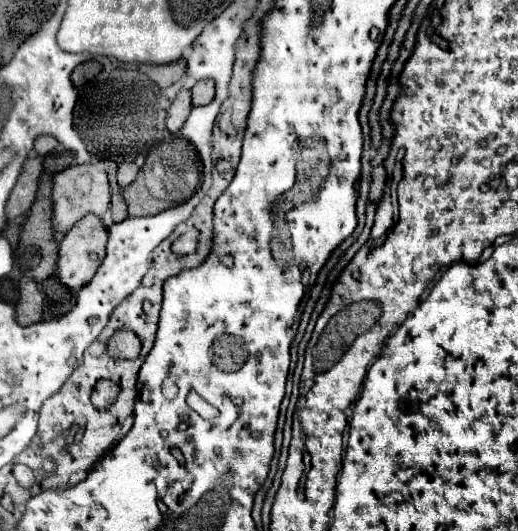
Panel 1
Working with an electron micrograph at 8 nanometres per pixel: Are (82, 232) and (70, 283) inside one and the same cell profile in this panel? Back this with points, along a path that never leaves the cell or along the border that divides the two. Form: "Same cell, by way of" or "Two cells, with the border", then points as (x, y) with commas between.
Same cell, by way of (75, 279)

